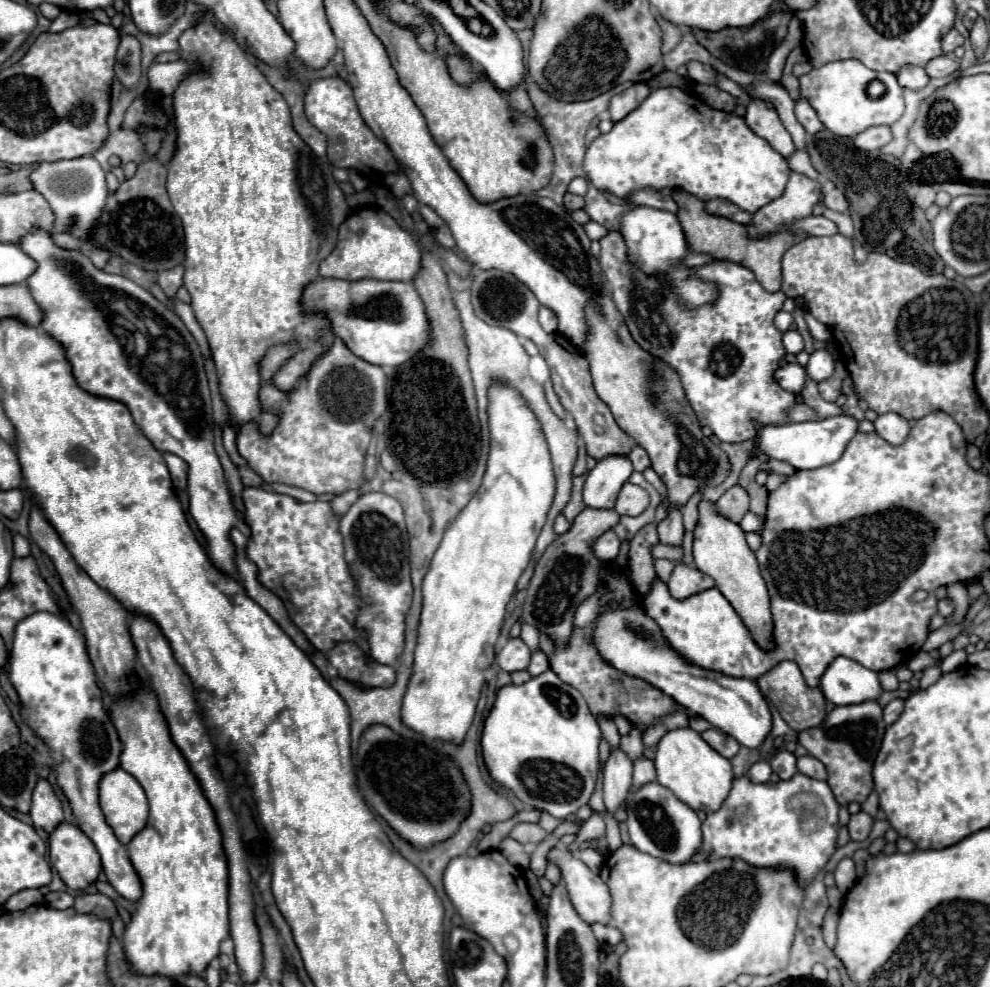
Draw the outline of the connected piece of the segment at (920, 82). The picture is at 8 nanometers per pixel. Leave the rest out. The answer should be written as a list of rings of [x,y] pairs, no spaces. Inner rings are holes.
[[[905,66],[897,72],[897,80],[901,86],[905,86],[909,90],[921,90],[927,86],[929,76],[921,66]]]

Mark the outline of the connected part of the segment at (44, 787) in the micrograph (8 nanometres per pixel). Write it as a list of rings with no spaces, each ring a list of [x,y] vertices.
[[[39,780],[33,790],[33,804],[31,804],[31,818],[37,828],[43,828],[45,832],[53,832],[63,822],[63,808],[57,800],[53,788],[47,780]]]

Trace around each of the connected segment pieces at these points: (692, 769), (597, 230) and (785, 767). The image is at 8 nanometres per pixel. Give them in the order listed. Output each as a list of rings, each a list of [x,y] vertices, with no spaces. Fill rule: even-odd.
[[[679,728],[667,732],[655,750],[657,782],[669,788],[681,802],[693,810],[703,810],[705,814],[717,812],[733,786],[733,768],[727,758],[717,754],[695,730]]]
[[[587,222],[587,224],[585,224],[585,232],[589,234],[591,240],[601,240],[609,230],[607,230],[605,226],[601,226],[599,222]]]
[[[783,750],[783,752],[777,752],[771,760],[769,760],[769,764],[771,764],[771,770],[781,778],[781,780],[789,780],[789,778],[793,778],[795,776],[795,772],[797,772],[797,758],[795,758],[795,754],[791,754],[791,752],[787,752],[787,750]]]

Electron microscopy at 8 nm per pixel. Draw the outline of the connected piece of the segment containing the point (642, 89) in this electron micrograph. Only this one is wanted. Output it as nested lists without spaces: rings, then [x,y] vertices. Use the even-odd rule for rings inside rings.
[[[641,82],[641,84],[633,84],[625,92],[613,96],[611,102],[609,102],[609,116],[611,116],[611,120],[613,122],[623,120],[631,110],[635,110],[649,96],[649,92],[651,92],[651,88]]]

